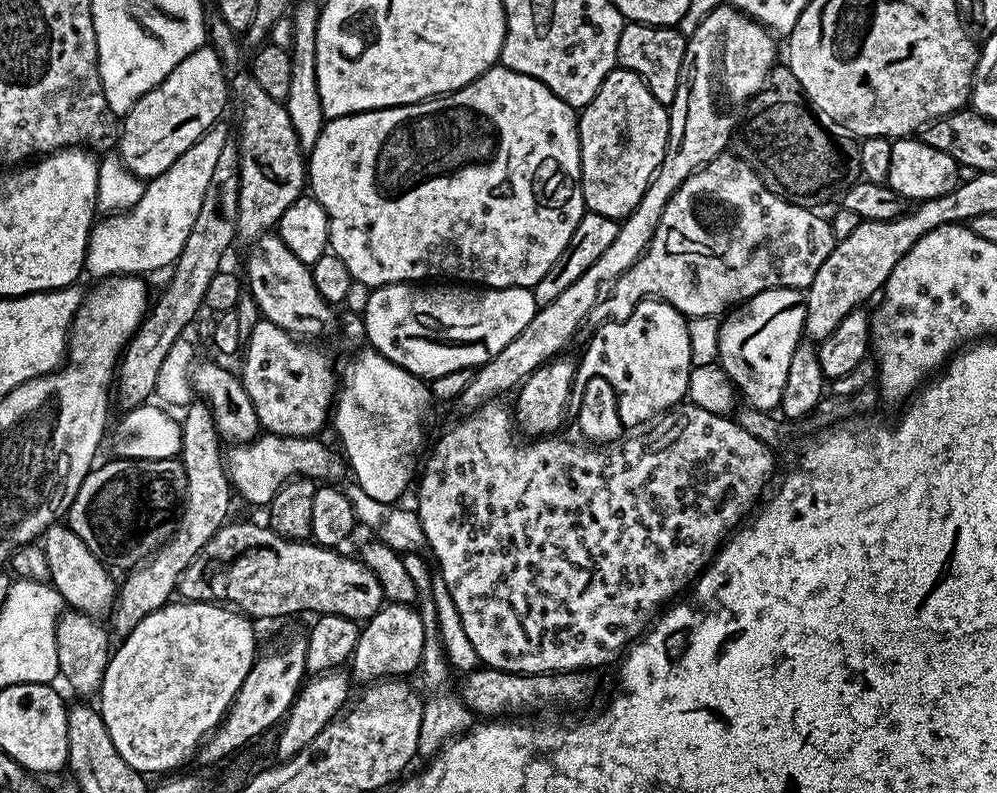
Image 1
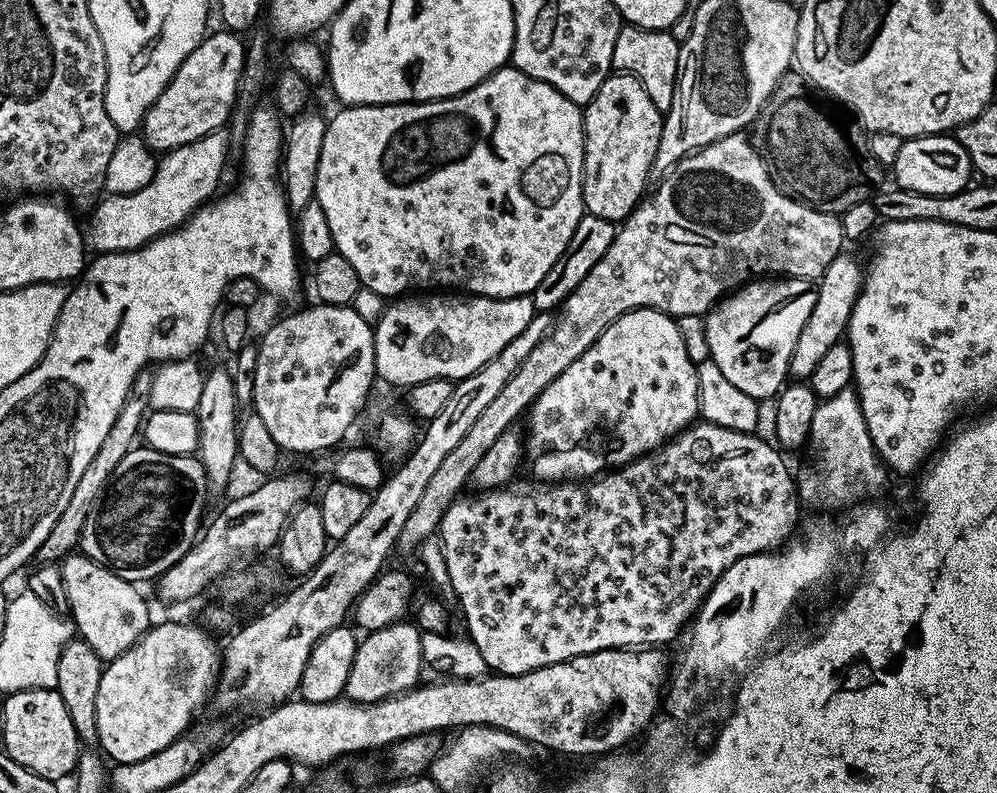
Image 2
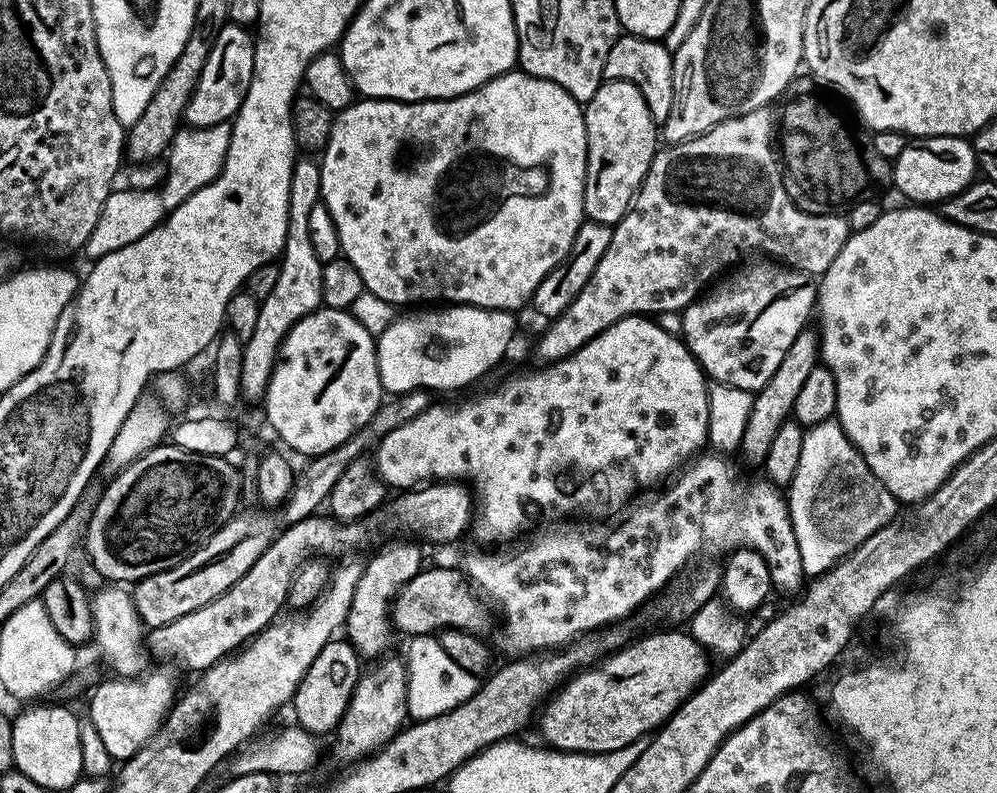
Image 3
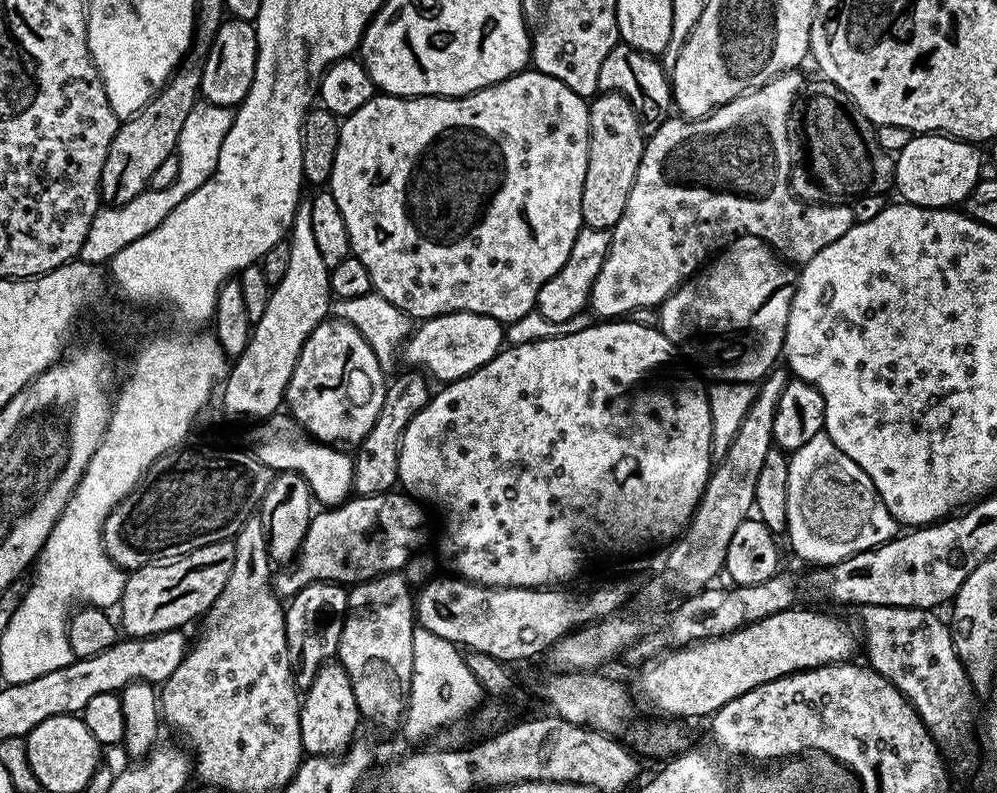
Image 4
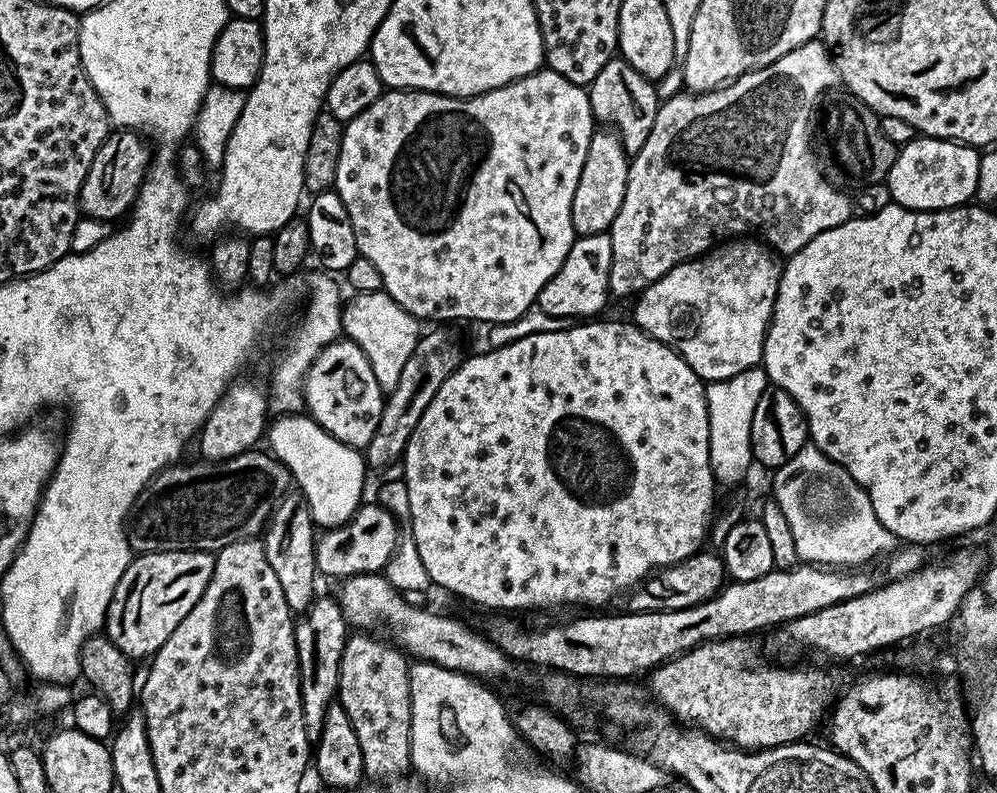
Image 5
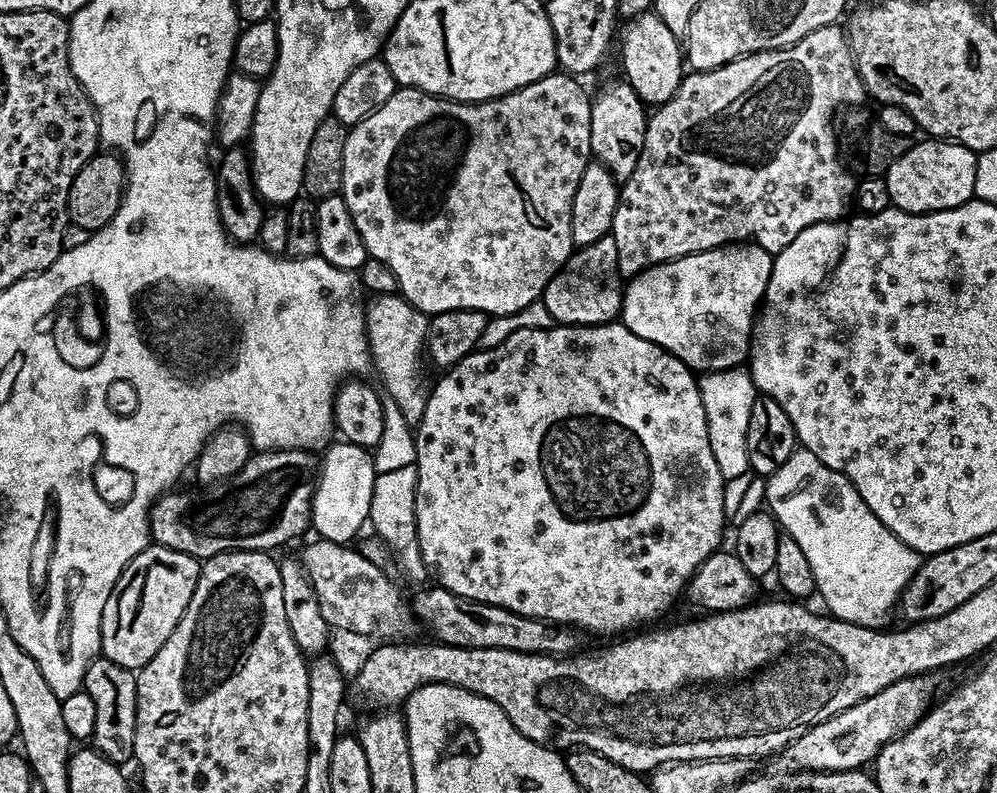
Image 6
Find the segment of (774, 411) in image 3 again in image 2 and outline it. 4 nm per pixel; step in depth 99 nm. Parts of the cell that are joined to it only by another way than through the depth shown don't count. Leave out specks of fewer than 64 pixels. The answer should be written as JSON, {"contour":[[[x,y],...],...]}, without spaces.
{"contour":[[[841,254],[826,266],[815,285],[816,297],[810,300],[804,325],[798,330],[798,342],[794,342],[794,350],[790,354],[788,376],[793,381],[807,381],[818,370],[818,362],[830,350],[830,346],[841,343],[848,331],[848,319],[854,308],[854,302],[860,296],[860,288],[864,285],[865,269],[852,256]]]}

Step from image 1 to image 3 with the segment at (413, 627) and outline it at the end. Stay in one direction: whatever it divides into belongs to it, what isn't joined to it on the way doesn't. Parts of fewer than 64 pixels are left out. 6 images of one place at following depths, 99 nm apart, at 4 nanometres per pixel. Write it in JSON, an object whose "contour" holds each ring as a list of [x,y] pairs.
{"contour":[[[380,658],[372,669],[361,671],[354,694],[335,729],[336,756],[340,760],[359,762],[388,743],[409,719],[408,670],[403,659]]]}

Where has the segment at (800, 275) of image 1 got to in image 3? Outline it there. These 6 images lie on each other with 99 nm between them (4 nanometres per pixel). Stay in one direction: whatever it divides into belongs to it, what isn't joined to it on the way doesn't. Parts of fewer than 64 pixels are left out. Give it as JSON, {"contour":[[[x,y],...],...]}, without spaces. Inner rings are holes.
{"contour":[[[767,107],[750,110],[746,114],[730,118],[726,122],[715,124],[713,128],[706,130],[700,136],[683,140],[681,144],[670,144],[661,147],[657,151],[656,157],[650,162],[650,170],[646,174],[644,183],[641,184],[639,192],[636,193],[632,207],[612,228],[610,246],[606,246],[606,254],[602,254],[602,262],[598,262],[594,274],[590,274],[590,282],[586,282],[586,286],[582,286],[578,298],[574,298],[574,302],[570,302],[570,306],[566,311],[561,316],[555,317],[549,323],[552,325],[541,334],[540,341],[536,344],[536,356],[540,359],[540,362],[551,362],[566,358],[578,351],[583,344],[590,342],[598,334],[602,334],[602,330],[606,330],[614,322],[625,320],[628,316],[644,316],[645,314],[655,314],[662,311],[683,313],[684,309],[696,301],[713,281],[723,277],[737,263],[735,260],[739,258],[740,252],[748,252],[751,248],[756,252],[760,252],[756,254],[767,254],[769,257],[783,262],[789,268],[797,268],[803,272],[808,272],[813,278],[819,277],[830,266],[830,262],[834,262],[834,258],[838,258],[838,250],[842,250],[842,246],[850,235],[848,221],[840,214],[815,216],[809,212],[804,212],[788,197],[788,192],[784,188],[785,175],[782,171],[782,164],[774,151],[774,116],[773,113],[771,116],[768,111]],[[400,538],[397,544],[388,544],[372,561],[367,561],[362,570],[362,578],[358,578],[358,587],[354,589],[354,602],[350,606],[346,625],[347,639],[351,640],[361,657],[380,658],[385,655],[388,643],[394,637],[394,625],[390,619],[392,602],[396,595],[421,570],[419,543],[411,544],[411,539]]]}

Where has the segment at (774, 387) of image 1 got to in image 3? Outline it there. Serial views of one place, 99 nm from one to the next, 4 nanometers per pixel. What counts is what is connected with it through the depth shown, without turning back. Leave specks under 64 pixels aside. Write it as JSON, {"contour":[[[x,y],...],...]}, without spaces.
{"contour":[[[768,258],[757,260],[757,264],[729,271],[711,289],[712,296],[698,298],[682,313],[683,339],[705,373],[716,384],[729,384],[753,394],[770,382],[770,374],[778,370],[790,342],[809,323],[818,291],[817,281],[808,272]]]}

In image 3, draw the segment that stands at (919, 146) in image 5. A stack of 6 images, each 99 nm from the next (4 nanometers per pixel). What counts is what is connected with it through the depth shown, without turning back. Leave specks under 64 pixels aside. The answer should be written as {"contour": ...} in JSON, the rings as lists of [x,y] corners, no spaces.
{"contour":[[[925,136],[913,139],[904,147],[902,154],[898,154],[892,164],[892,184],[902,195],[912,199],[909,201],[928,206],[957,196],[963,188],[973,183],[975,176],[972,175],[977,175],[977,172],[976,154],[967,139],[959,136]]]}

